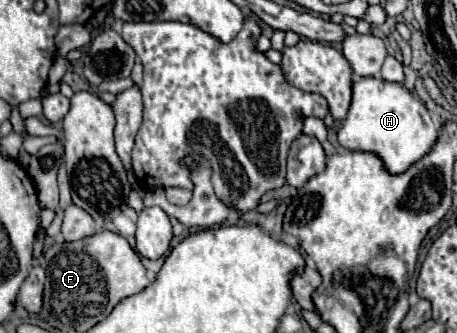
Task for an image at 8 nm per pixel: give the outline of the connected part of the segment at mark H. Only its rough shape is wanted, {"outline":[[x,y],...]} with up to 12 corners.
{"outline":[[355,78],[339,144],[401,174],[433,148],[405,86]]}

